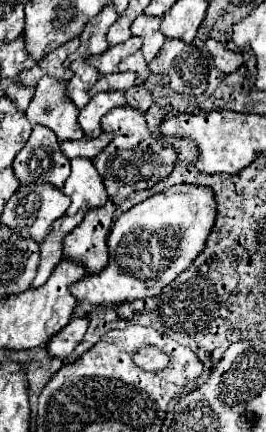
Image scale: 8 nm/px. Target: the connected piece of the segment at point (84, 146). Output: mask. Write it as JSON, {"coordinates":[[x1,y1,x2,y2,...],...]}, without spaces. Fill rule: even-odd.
{"coordinates":[[102,133,100,137,92,139,92,137,82,137,78,141,64,141,60,147,62,147,62,153,68,157,68,159,74,159,74,157,86,157,86,159,94,159,106,145,108,141,112,139,110,133]]}

